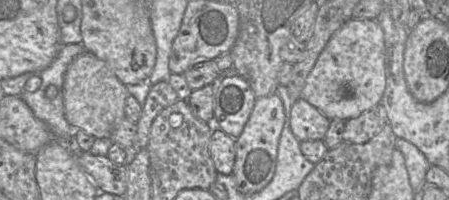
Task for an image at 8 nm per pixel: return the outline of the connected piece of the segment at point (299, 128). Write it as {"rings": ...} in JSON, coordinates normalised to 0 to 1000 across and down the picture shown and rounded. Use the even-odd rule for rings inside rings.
{"rings":[[[675,490],[650,525],[646,640],[668,705],[722,700],[735,635],[735,595]]]}

